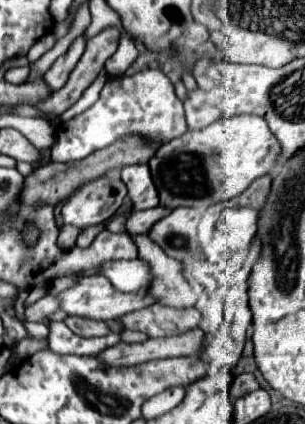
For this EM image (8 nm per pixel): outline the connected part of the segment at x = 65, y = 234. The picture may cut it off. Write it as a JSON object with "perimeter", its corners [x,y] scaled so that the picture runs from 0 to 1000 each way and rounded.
{"perimeter":[[[203,531],[197,540],[197,559],[190,559],[190,583],[210,592],[230,592],[236,583],[249,583],[249,559],[262,554],[262,540],[236,540],[223,531]]]}

